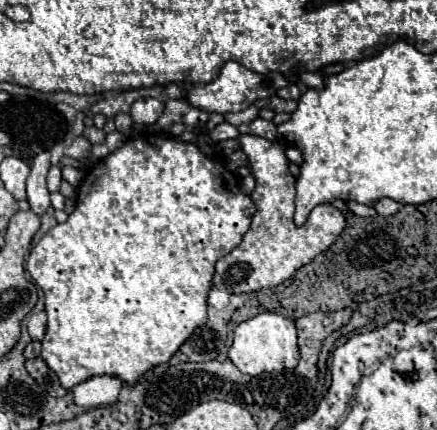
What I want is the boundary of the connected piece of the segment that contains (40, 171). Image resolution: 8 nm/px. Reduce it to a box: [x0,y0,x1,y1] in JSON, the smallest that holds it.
[27,151,51,215]

